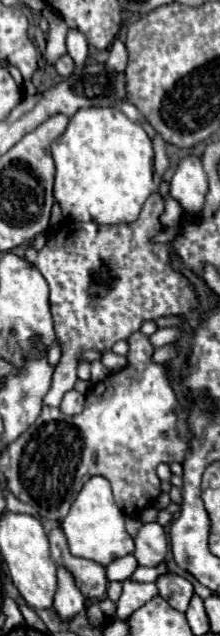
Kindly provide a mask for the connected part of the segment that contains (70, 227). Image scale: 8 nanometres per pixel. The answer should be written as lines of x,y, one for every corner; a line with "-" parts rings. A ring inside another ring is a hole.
153,193
133,223
99,225
95,221
67,221
41,251
27,247
25,259
31,261
49,283
55,333
63,345
63,357
55,367
51,389
43,399
45,405
59,407
63,395
73,389
77,381
77,361
83,351
111,351
117,341
129,339
139,331
143,321
179,315
197,307
187,279
167,263
169,247
149,241
161,231
161,211
163,199
159,193

